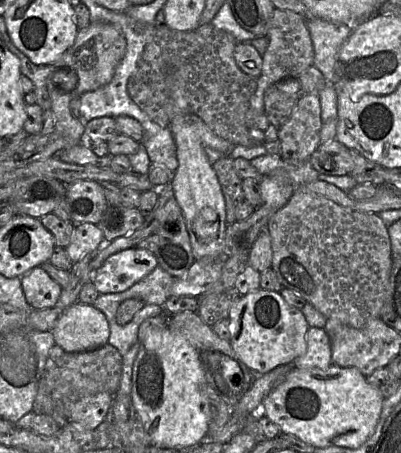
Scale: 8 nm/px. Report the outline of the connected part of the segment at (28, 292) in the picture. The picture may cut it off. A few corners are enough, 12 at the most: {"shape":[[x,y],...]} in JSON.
{"shape":[[40,267],[22,275],[28,304],[56,307],[63,290]]}

